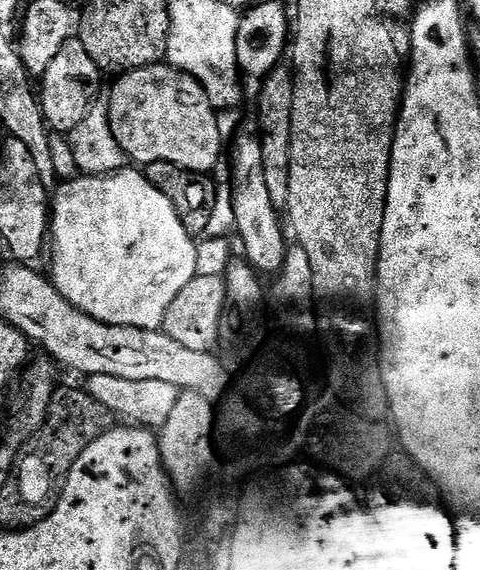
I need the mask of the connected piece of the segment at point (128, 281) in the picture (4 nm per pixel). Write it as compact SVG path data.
M124 167L115 173L101 173L98 175L80 175L71 181L62 182L54 190L53 200L50 202L51 220L49 222L49 279L85 315L97 319L106 325L120 325L121 327L141 327L142 329L162 330L165 311L169 311L169 303L177 299L177 294L197 275L197 241L192 234L185 231L181 219L177 219L177 211L173 211L173 203L149 183L149 179L138 168Z

